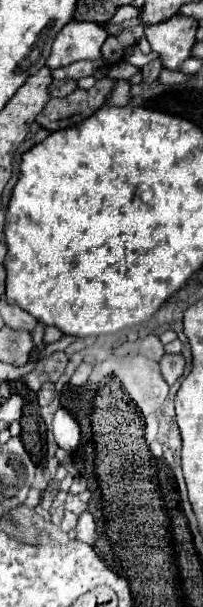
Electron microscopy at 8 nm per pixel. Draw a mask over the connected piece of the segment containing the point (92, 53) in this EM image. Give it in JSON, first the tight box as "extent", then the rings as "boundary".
{"extent":[47,21,107,69],"boundary":[[[69,21],[55,37],[51,55],[47,59],[47,67],[59,69],[67,67],[69,63],[81,61],[81,59],[103,59],[101,47],[107,39],[107,31],[89,21]]]}

